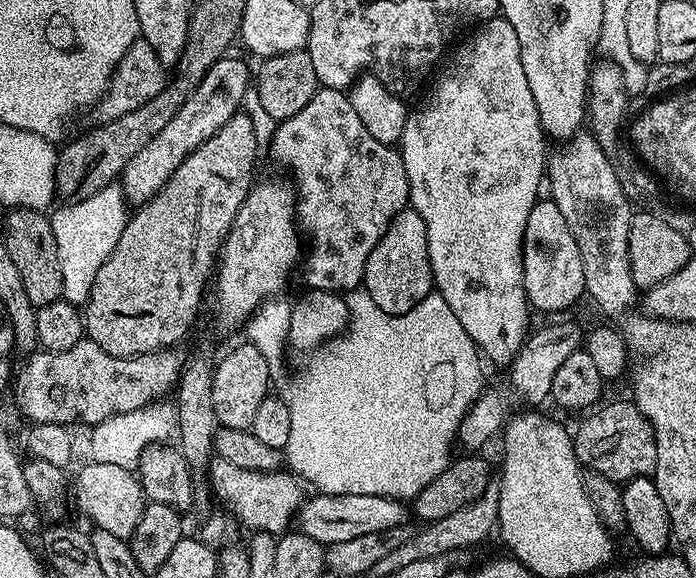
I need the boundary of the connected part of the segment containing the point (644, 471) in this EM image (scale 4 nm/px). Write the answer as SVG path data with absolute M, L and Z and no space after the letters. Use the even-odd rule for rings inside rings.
M616 400L613 404L606 405L605 408L597 407L595 410L589 411L585 415L589 416L577 428L574 428L572 441L576 451L576 459L585 469L602 474L617 482L627 482L639 476L651 477L656 471L656 463L658 462L658 446L650 422L642 414L642 410L636 408L635 403L625 400Z

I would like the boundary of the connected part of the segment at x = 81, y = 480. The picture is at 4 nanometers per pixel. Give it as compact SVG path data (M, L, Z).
M88 462L88 465L74 476L74 492L76 488L76 508L95 527L110 530L110 534L120 540L128 540L134 534L138 522L146 507L144 486L140 483L137 473L122 466L106 466Z

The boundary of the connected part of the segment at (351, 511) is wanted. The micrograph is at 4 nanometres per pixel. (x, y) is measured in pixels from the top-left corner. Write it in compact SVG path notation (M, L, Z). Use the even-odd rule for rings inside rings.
M312 494L301 504L298 528L314 542L322 545L347 542L350 538L362 538L362 534L378 534L382 530L405 527L410 520L410 508L403 500L391 500L389 496L374 494L338 494L325 496Z

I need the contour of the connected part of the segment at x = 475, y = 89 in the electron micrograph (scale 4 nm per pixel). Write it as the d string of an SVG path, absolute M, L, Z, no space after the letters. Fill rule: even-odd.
M497 14L491 20L485 20L471 33L465 44L455 45L456 53L447 57L448 65L439 69L440 77L428 96L428 101L420 109L409 111L406 130L402 134L398 151L404 157L406 178L408 179L408 198L410 207L419 214L422 222L426 222L426 242L430 246L430 266L432 267L432 283L435 291L446 298L450 310L454 310L458 322L462 322L462 330L470 334L485 357L488 356L496 364L507 366L518 354L526 337L529 335L528 312L530 305L528 295L524 289L524 275L522 274L522 246L524 245L524 231L526 218L530 218L530 210L536 205L542 192L542 181L546 176L546 152L544 156L544 143L546 137L544 127L540 124L538 106L534 102L534 94L530 94L530 82L526 82L526 70L522 70L522 54L518 46L518 34L514 34L514 26Z

